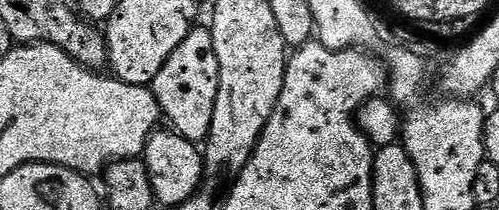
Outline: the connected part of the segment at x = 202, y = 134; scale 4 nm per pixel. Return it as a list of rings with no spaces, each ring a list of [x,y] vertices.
[[[194,26],[193,31],[167,57],[163,69],[151,84],[153,96],[161,106],[161,114],[170,119],[172,130],[198,145],[209,137],[211,117],[215,113],[215,97],[219,93],[219,57],[215,57],[215,41],[208,26]]]

